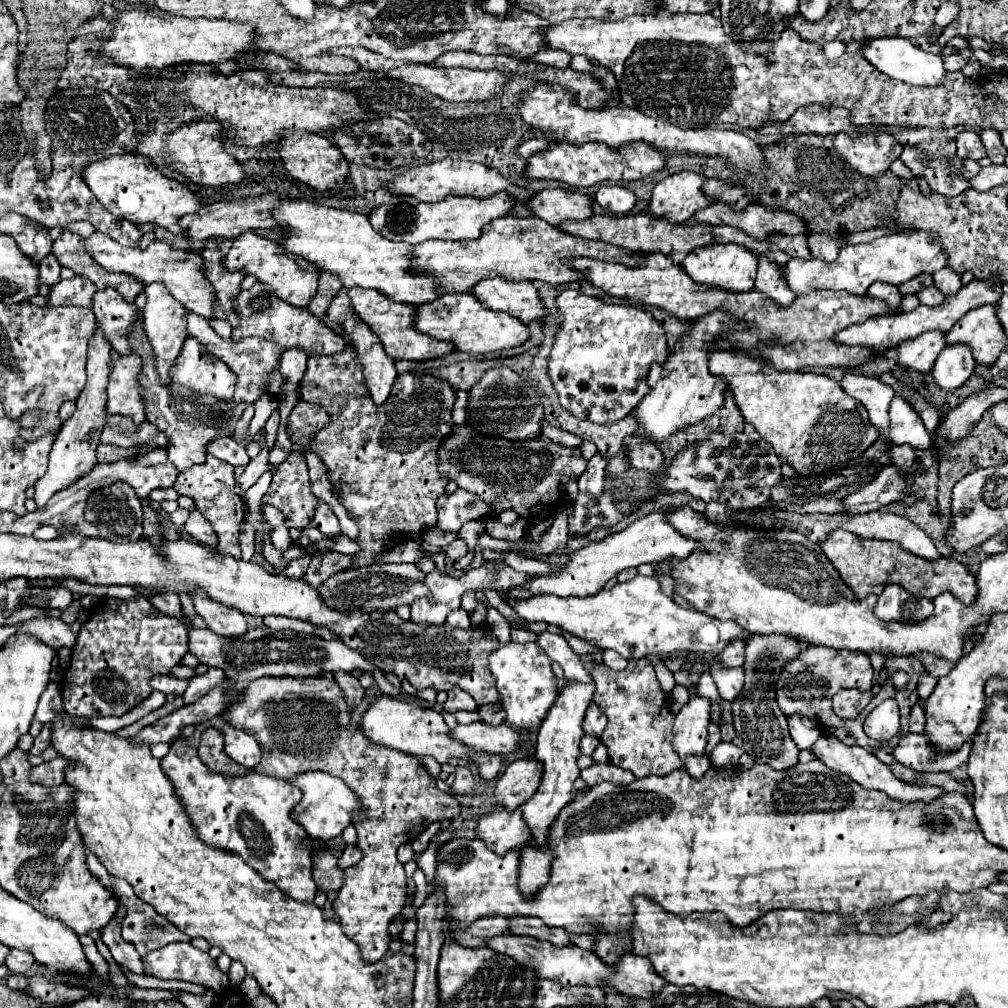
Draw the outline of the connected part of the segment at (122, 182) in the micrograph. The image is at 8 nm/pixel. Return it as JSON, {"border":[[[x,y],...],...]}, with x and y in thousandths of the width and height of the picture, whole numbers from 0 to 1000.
{"border":[[[133,152],[111,154],[107,158],[87,162],[81,168],[81,178],[89,186],[93,195],[109,211],[123,215],[133,223],[143,223],[143,221],[159,223],[173,233],[181,233],[181,225],[177,223],[177,217],[185,211],[192,211],[192,209],[196,209],[196,205],[200,205],[196,193],[192,193],[181,182],[157,172],[149,164],[149,158],[133,154]]]}

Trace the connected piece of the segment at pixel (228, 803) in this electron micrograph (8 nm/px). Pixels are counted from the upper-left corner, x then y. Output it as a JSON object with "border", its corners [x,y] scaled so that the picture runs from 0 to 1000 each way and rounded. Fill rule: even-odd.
{"border":[[[196,719],[188,731],[171,735],[167,749],[161,753],[161,763],[173,777],[196,830],[210,838],[238,848],[246,858],[260,866],[262,872],[292,890],[294,894],[308,896],[315,884],[310,872],[310,840],[312,834],[290,814],[288,805],[300,793],[300,785],[284,773],[246,767],[242,771],[224,771],[208,767],[196,753]]]}

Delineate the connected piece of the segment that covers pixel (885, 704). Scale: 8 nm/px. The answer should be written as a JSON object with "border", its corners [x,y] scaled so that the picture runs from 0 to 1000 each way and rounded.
{"border":[[[879,693],[875,695],[859,711],[856,719],[857,727],[863,731],[863,733],[869,733],[873,737],[877,735],[883,735],[885,731],[891,729],[893,725],[893,707],[891,707],[891,699],[887,693]]]}

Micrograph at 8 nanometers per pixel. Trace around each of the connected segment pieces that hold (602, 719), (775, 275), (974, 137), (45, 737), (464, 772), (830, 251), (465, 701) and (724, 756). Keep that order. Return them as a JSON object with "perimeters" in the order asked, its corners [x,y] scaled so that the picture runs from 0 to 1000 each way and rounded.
{"perimeters":[[[[587,697],[585,705],[581,705],[581,713],[579,713],[579,727],[581,729],[591,729],[595,731],[597,725],[601,721],[601,709]]],[[[754,257],[752,261],[752,273],[748,287],[762,297],[770,299],[774,305],[782,305],[790,293],[780,285],[780,277],[776,277],[776,267],[770,261],[764,261],[762,257]]],[[[954,130],[948,134],[948,146],[950,146],[950,156],[952,158],[974,158],[978,156],[978,150],[974,146],[972,134],[966,130]]],[[[40,725],[40,729],[34,733],[34,739],[30,743],[30,749],[40,749],[50,739],[50,729],[46,725]]],[[[452,761],[450,777],[446,779],[450,789],[468,789],[470,787],[470,769],[464,761]]],[[[802,233],[802,245],[806,249],[806,255],[815,259],[827,259],[833,241],[827,241],[827,237],[823,237],[821,233]]],[[[448,682],[448,684],[444,686],[444,693],[442,693],[440,699],[445,701],[445,706],[447,707],[452,707],[454,705],[470,706],[474,704],[474,700],[470,693],[464,689],[462,686],[458,686],[456,682]]],[[[714,735],[708,745],[704,747],[704,755],[708,761],[712,763],[724,763],[724,761],[730,761],[732,759],[732,753],[734,753],[734,747],[738,747],[736,741],[730,741],[728,737],[718,737]]]]}

